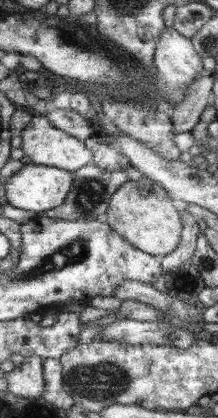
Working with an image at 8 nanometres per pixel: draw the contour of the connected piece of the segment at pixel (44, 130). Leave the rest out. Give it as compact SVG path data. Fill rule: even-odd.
M46 115L33 116L21 137L21 149L31 164L45 164L71 172L94 164L93 152L84 141L51 124Z

